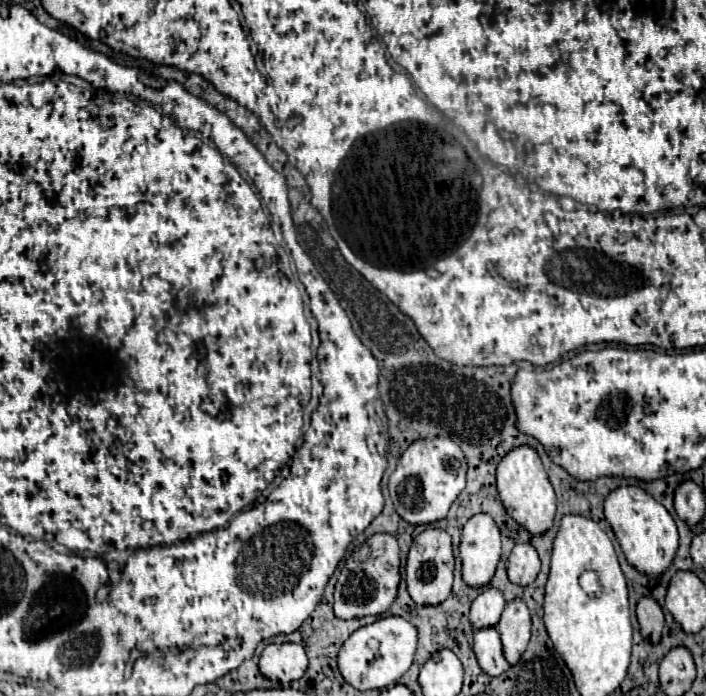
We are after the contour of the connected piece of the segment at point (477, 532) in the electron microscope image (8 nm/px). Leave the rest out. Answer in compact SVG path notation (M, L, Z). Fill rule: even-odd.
M478 513L464 525L460 559L466 585L476 589L490 583L500 559L500 529L488 513Z

